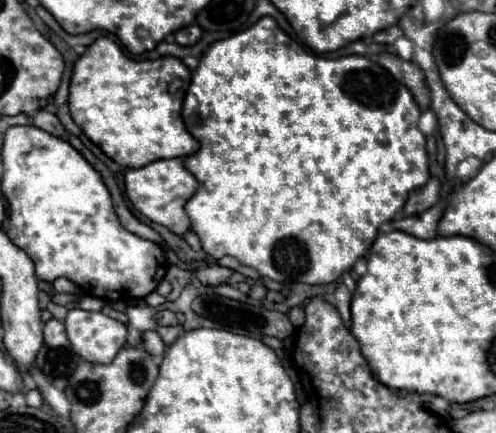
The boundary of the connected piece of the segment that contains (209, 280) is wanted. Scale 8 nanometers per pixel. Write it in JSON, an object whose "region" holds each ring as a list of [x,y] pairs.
{"region":[[[211,265],[211,267],[205,267],[205,269],[197,269],[195,271],[197,273],[197,277],[201,279],[201,283],[203,285],[221,285],[221,283],[225,283],[229,277],[231,277],[231,269],[227,269],[227,267],[219,267],[219,265]]]}

